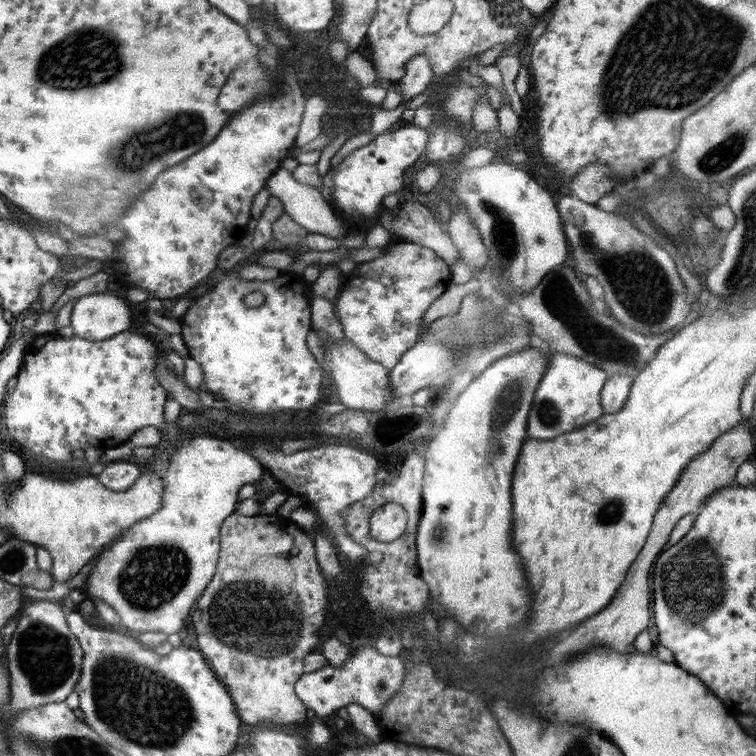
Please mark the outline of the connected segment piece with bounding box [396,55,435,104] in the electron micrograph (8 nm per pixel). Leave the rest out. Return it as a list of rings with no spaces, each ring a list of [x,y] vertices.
[[[416,55],[405,66],[405,75],[396,81],[396,90],[400,91],[403,98],[402,104],[422,94],[428,84],[435,78],[427,56]]]

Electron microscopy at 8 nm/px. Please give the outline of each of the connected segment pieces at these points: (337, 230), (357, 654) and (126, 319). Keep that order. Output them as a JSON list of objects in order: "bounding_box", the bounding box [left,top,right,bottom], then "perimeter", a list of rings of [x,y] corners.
[{"bounding_box":[267,167,347,240],"perimeter":[[[284,167],[278,168],[275,173],[267,180],[267,186],[270,189],[271,196],[280,198],[284,205],[284,212],[292,217],[294,222],[297,222],[308,230],[309,233],[324,234],[324,236],[342,240],[347,234],[347,226],[345,222],[338,216],[332,205],[323,198],[320,193],[322,188],[316,188],[309,184],[298,182],[290,170]]]},{"bounding_box":[295,645,406,755],"perimeter":[[[362,645],[351,654],[342,666],[326,665],[312,673],[304,673],[295,684],[296,696],[307,706],[314,710],[316,719],[310,731],[310,741],[314,748],[322,754],[332,755],[335,741],[323,721],[326,716],[337,712],[342,706],[360,704],[371,713],[378,713],[385,704],[402,688],[406,676],[406,666],[398,656],[384,656],[372,646]]]},{"bounding_box":[70,291,132,342],"perimeter":[[[119,291],[78,296],[70,316],[74,336],[96,342],[129,330],[132,324],[128,301]]]}]

